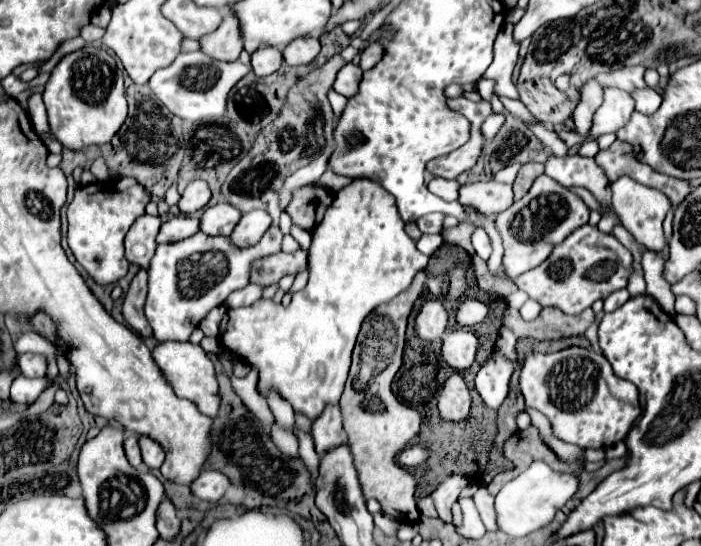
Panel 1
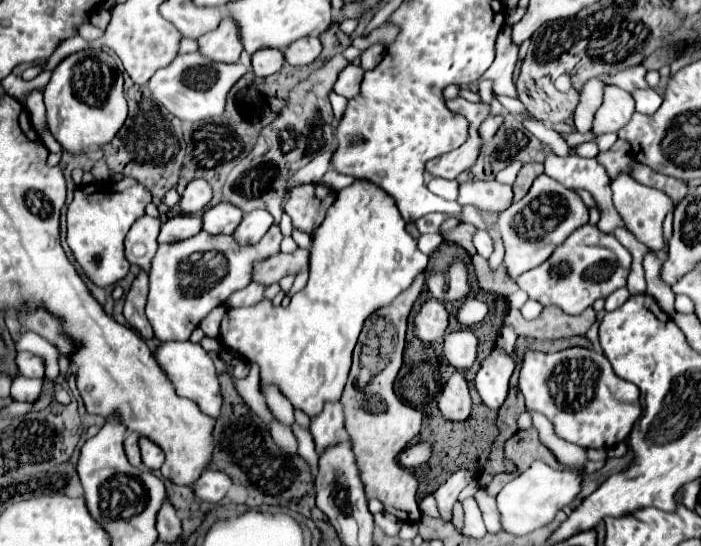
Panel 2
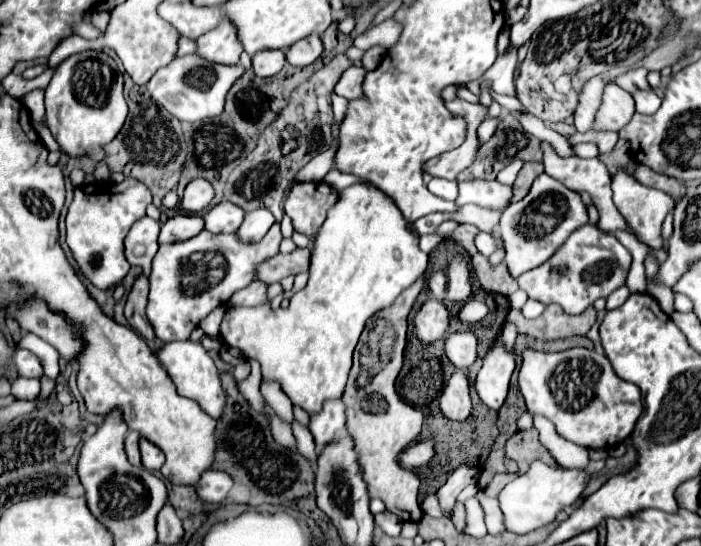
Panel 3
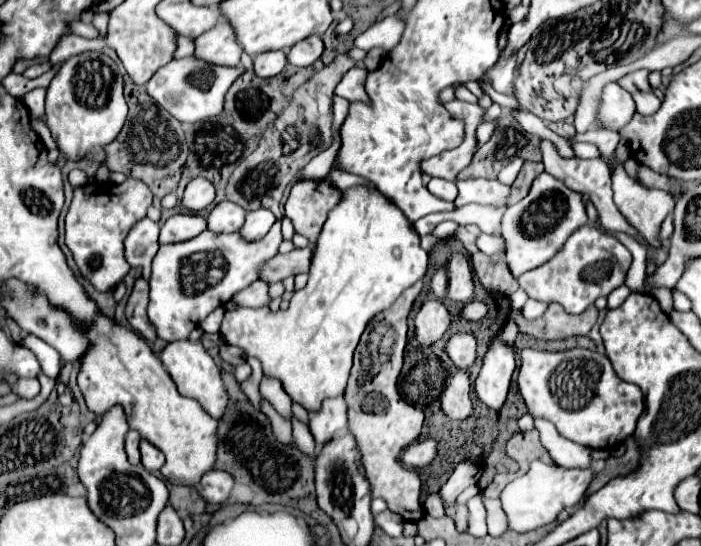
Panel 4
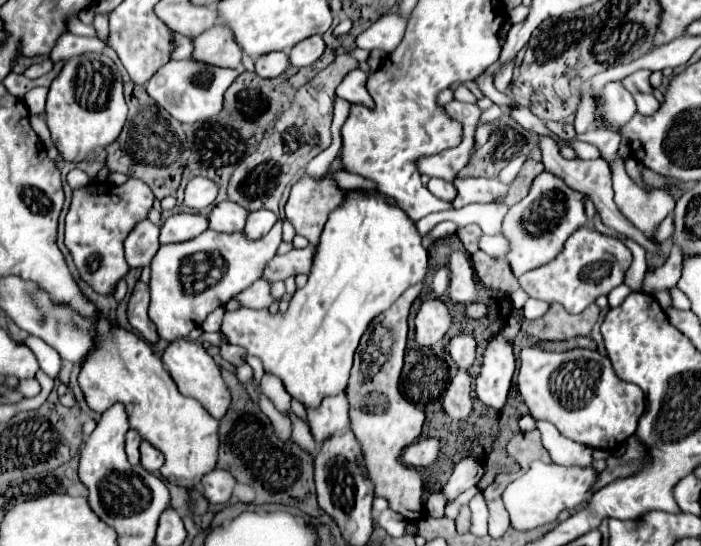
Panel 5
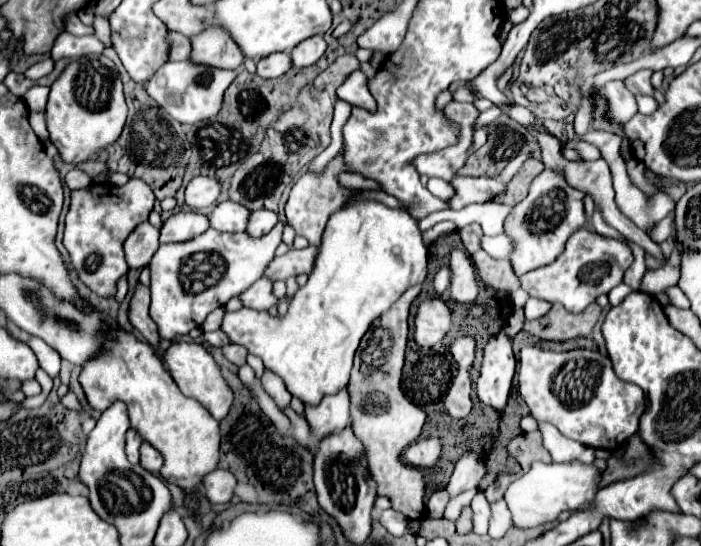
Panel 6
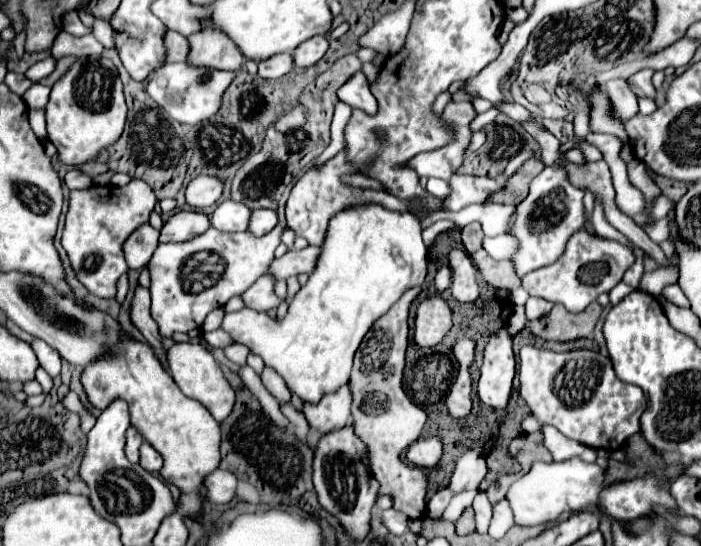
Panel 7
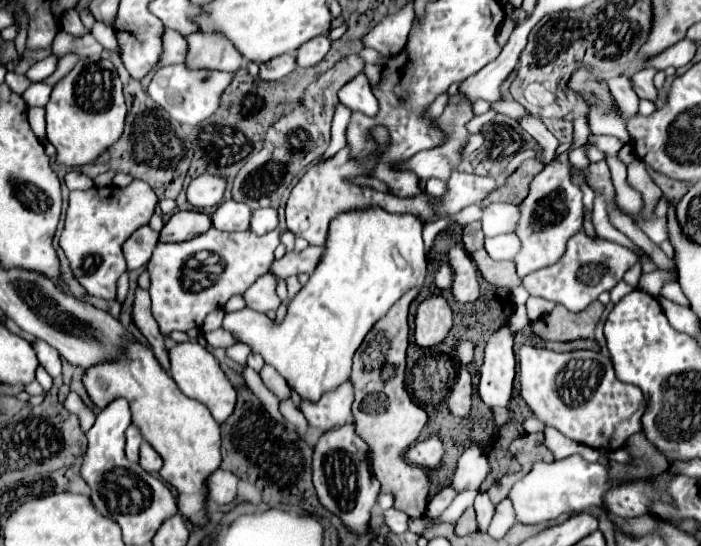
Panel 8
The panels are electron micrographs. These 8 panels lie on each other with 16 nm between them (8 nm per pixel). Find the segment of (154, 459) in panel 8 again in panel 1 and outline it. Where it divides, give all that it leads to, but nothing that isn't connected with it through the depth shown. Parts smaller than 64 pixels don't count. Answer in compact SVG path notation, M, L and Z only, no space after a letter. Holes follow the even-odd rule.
M140 436L140 450L142 450L142 462L148 468L160 468L164 462L164 450L154 440Z

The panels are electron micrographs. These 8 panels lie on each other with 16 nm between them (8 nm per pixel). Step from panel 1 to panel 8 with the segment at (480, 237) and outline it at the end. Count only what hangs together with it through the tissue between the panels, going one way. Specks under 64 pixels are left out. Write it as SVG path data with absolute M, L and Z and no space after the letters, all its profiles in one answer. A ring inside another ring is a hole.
M502 234L486 238L484 248L494 260L514 260L514 256L520 252L520 240L514 234Z

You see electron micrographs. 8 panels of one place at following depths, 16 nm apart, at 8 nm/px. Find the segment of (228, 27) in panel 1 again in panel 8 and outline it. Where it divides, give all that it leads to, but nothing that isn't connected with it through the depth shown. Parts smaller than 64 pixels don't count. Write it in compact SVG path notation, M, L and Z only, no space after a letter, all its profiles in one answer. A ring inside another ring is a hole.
M194 32L184 36L188 42L186 66L190 70L218 70L218 72L236 72L242 66L242 56L222 40L222 36L204 36Z

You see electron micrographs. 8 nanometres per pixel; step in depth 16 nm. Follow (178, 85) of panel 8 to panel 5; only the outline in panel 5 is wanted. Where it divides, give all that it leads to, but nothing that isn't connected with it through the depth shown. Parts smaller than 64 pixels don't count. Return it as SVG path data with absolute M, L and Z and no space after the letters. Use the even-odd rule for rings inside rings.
M192 58L180 60L180 62L168 62L164 68L160 68L146 84L148 94L166 110L170 116L174 116L180 122L200 122L216 116L222 110L222 98L228 86L234 82L234 78L240 74L240 70L228 70L228 68L214 68L202 62L194 62ZM198 82L204 82L200 86Z

